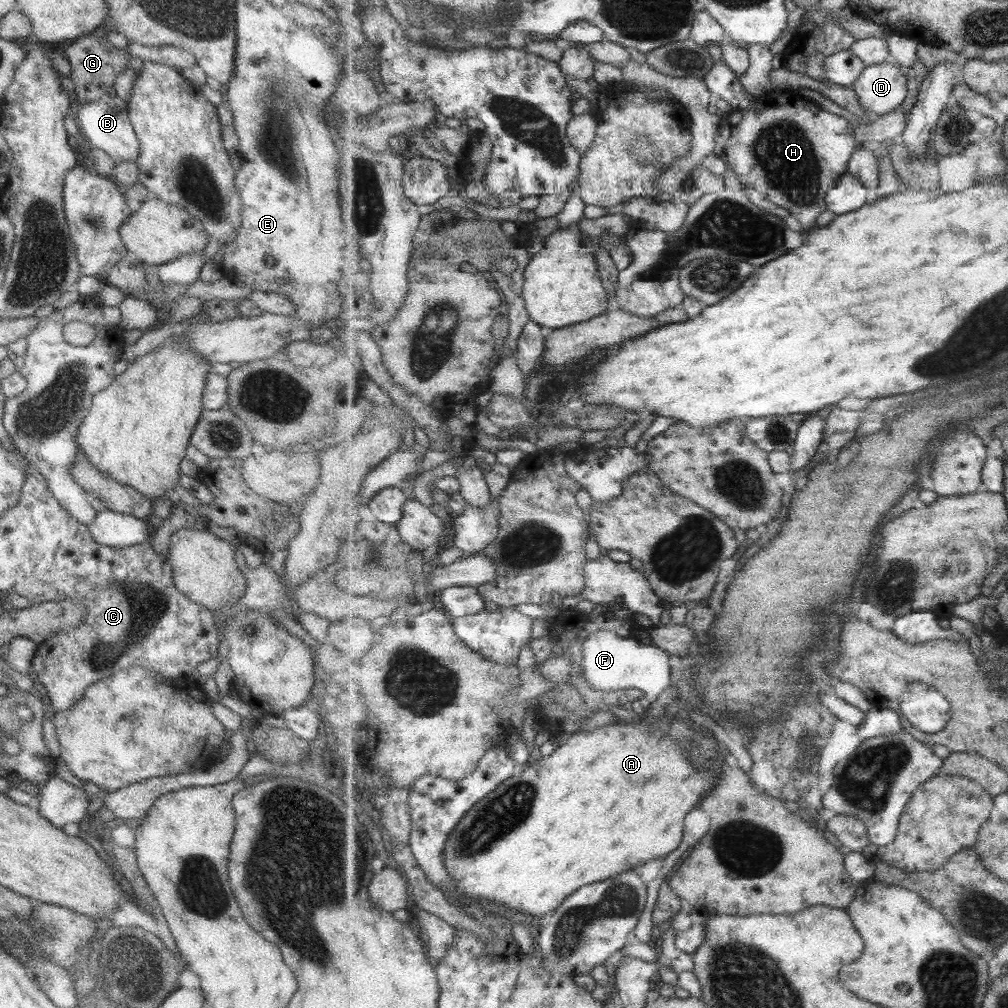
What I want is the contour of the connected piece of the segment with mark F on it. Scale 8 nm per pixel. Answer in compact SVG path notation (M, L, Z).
M606 629L590 631L584 644L582 668L585 684L590 692L600 693L610 690L637 688L642 692L641 698L631 704L633 717L645 717L641 712L647 712L653 702L672 685L670 654L653 644L643 644L633 638L623 638L617 633Z

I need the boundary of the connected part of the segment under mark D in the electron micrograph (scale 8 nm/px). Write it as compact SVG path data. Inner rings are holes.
M883 62L883 64L866 67L851 88L859 98L863 110L873 118L882 117L903 104L903 100L907 96L907 78L903 67L896 68L890 63Z

